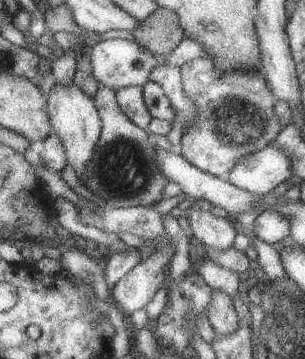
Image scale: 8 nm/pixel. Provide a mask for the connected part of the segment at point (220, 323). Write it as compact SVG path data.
M215 290L208 319L215 334L228 336L240 328L239 315L235 311L233 298L220 290Z

